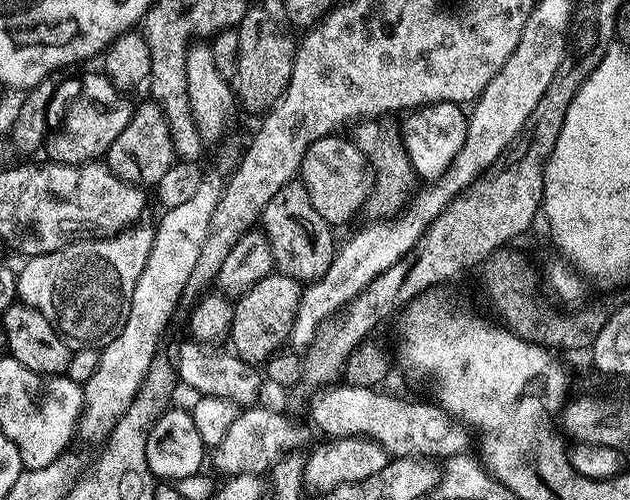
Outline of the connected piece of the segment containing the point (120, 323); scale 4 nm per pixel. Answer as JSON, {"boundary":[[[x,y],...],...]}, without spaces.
{"boundary":[[[131,225],[117,235],[71,241],[47,255],[31,255],[17,272],[17,298],[40,309],[75,348],[101,349],[124,329],[132,293],[148,261],[154,241],[153,226]]]}

